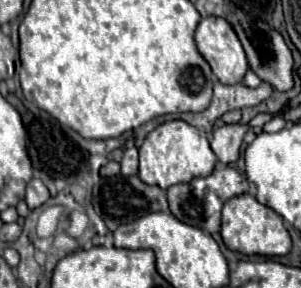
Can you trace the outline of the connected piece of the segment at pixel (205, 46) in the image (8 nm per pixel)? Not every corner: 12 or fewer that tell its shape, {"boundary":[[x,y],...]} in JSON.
{"boundary":[[221,16],[197,24],[195,42],[223,84],[239,84],[245,50]]}

